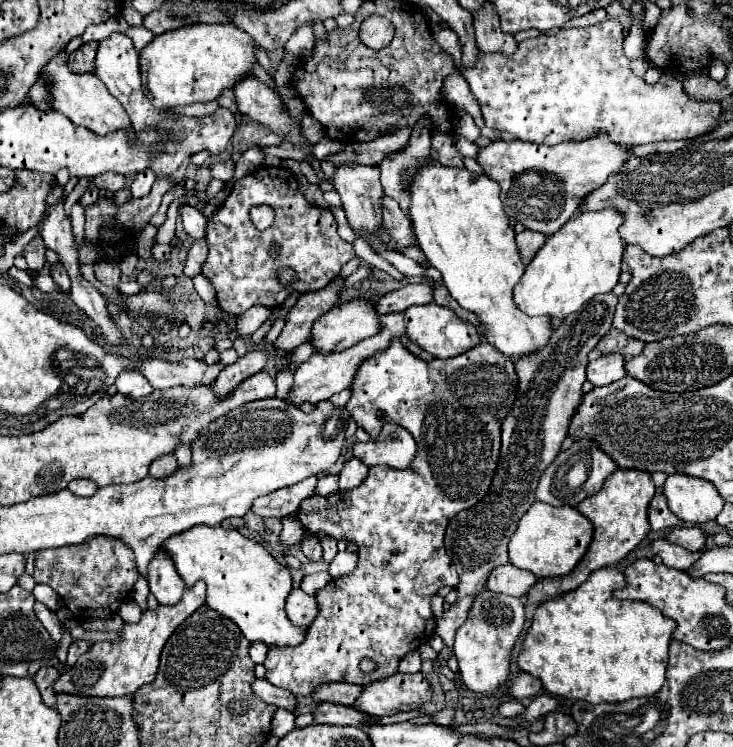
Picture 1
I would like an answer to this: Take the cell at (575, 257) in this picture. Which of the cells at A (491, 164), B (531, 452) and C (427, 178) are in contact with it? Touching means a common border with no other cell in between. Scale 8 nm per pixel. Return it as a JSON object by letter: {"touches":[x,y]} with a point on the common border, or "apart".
{"A":{"touches":[563,224]},"B":{"touches":[587,301]},"C":{"touches":[516,303]}}

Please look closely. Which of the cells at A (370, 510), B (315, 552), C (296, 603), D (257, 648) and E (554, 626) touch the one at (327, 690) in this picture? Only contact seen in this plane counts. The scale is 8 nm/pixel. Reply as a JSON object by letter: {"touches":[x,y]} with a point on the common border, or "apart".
{"A":{"touches":[336,682]},"B":"apart","C":"apart","D":"apart","E":"apart"}

